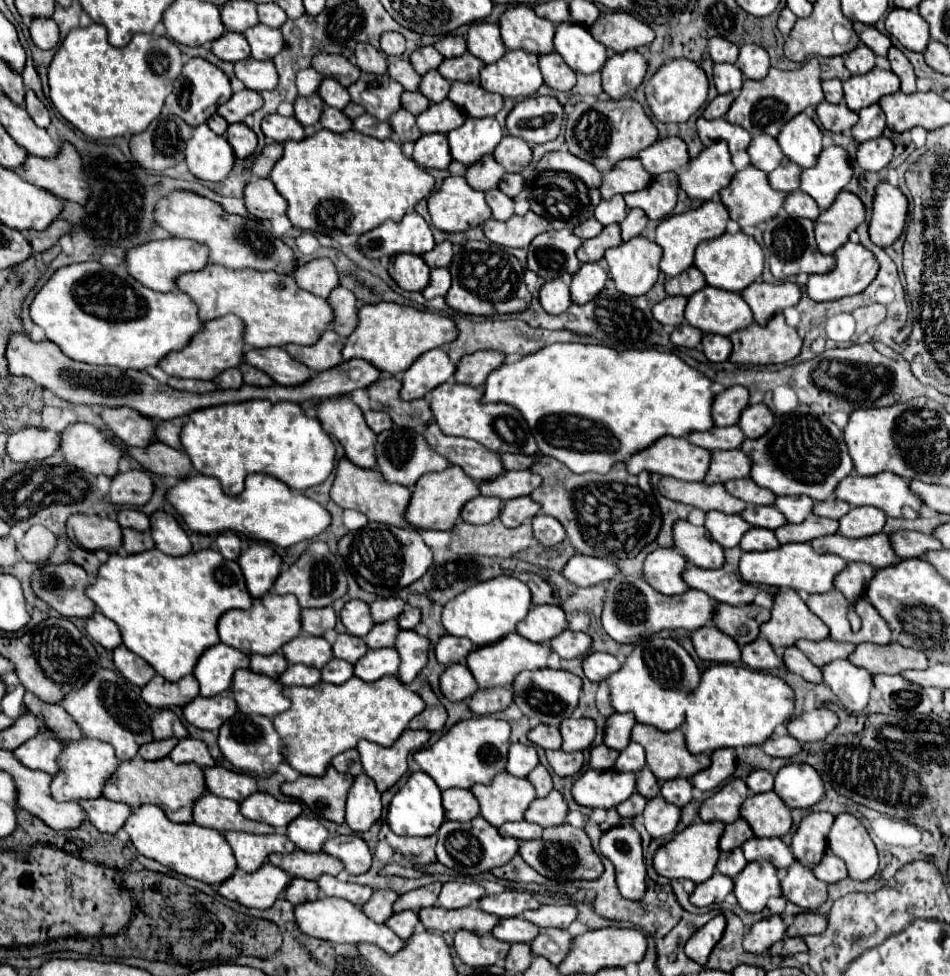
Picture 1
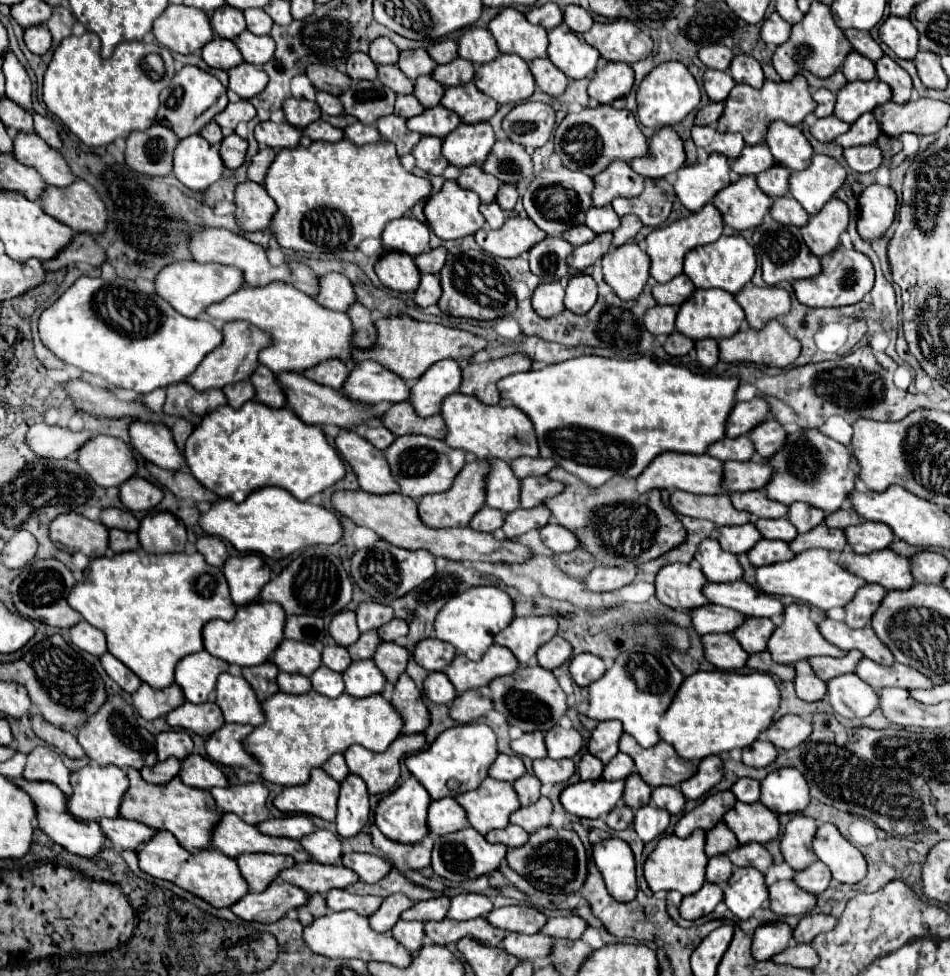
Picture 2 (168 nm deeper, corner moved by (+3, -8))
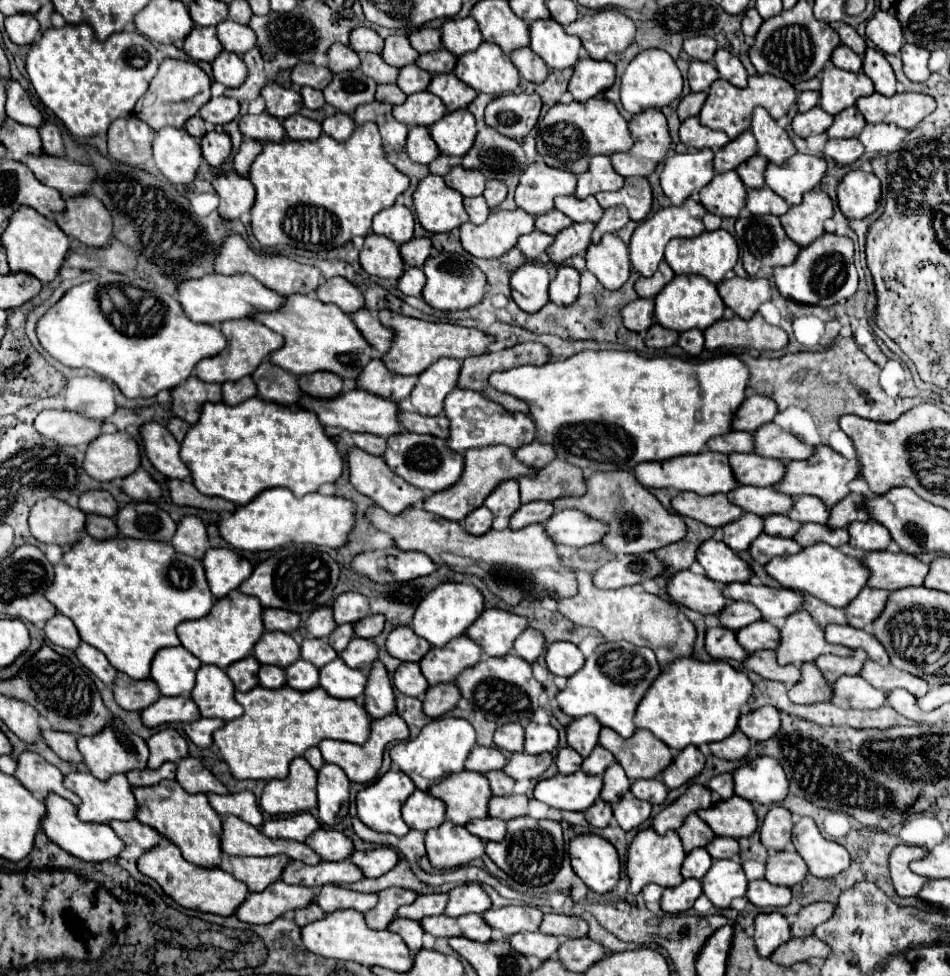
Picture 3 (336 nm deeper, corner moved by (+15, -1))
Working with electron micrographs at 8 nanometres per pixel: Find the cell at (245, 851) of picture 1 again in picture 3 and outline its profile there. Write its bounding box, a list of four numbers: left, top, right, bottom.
[232,856,290,892]

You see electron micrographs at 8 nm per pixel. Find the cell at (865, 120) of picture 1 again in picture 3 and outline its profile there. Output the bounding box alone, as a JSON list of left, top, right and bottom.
[826,106,866,138]

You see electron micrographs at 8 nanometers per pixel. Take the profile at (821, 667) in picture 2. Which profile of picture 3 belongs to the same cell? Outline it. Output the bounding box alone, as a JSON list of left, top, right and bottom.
[816,650,868,684]

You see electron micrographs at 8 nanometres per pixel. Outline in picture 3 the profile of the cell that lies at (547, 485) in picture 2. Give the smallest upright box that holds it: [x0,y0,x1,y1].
[518,460,586,502]

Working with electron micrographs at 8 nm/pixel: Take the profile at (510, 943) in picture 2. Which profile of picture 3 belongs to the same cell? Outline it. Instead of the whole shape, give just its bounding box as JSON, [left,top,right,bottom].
[510,932,560,960]

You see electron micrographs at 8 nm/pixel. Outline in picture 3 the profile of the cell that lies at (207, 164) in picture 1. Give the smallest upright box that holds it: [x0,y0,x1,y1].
[152,128,202,184]

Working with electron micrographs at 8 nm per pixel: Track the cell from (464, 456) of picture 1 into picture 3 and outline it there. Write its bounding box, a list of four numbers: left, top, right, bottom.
[484,480,522,518]

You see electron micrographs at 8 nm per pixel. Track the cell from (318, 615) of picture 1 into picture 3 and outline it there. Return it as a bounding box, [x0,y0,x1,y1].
[264,608,300,634]

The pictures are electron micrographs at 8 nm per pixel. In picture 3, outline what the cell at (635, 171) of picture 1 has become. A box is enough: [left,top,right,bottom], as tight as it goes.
[576,156,624,198]

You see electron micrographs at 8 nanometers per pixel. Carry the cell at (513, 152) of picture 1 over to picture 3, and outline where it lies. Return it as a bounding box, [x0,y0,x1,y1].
[462,126,526,180]

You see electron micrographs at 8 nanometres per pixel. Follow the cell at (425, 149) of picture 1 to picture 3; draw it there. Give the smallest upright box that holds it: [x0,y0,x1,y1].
[406,126,440,164]

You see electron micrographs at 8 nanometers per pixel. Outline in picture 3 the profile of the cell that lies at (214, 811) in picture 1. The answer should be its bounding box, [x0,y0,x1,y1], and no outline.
[222,816,322,866]

